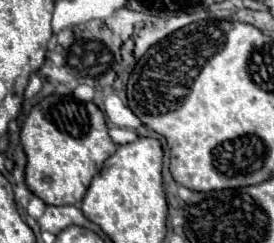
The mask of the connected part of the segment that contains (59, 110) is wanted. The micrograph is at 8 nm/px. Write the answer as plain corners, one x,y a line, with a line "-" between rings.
50,94
40,100
24,120
20,140
28,156
26,184
52,206
78,204
104,160
116,152
102,110
94,102
80,102
74,96

